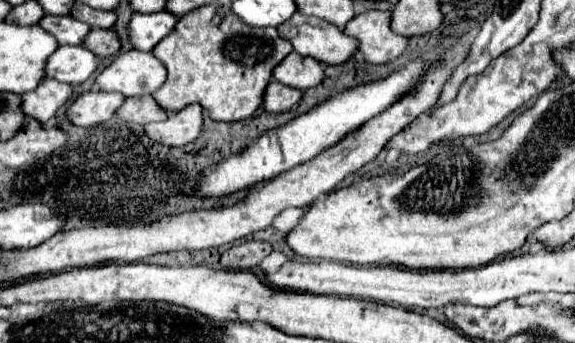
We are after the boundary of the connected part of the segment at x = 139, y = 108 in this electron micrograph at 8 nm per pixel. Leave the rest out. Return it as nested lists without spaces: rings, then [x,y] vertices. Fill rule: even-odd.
[[[147,95],[147,97],[127,97],[123,101],[123,107],[119,107],[117,117],[121,121],[145,125],[151,121],[167,119],[167,113],[155,103],[155,99],[151,95]]]

